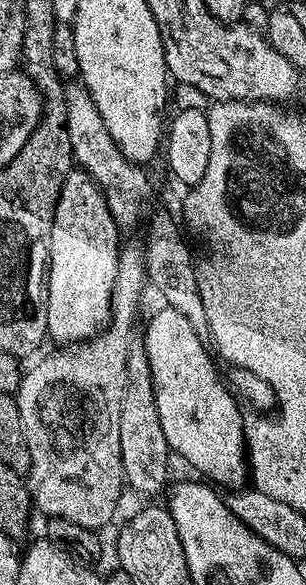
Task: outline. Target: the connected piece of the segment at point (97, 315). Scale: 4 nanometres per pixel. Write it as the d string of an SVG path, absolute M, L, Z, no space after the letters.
M73 169L60 190L48 246L46 325L51 342L56 342L56 345L80 345L95 339L107 327L108 320L112 318L114 277L118 277L118 257L122 246L120 235L121 228L116 226L100 186L82 169Z

